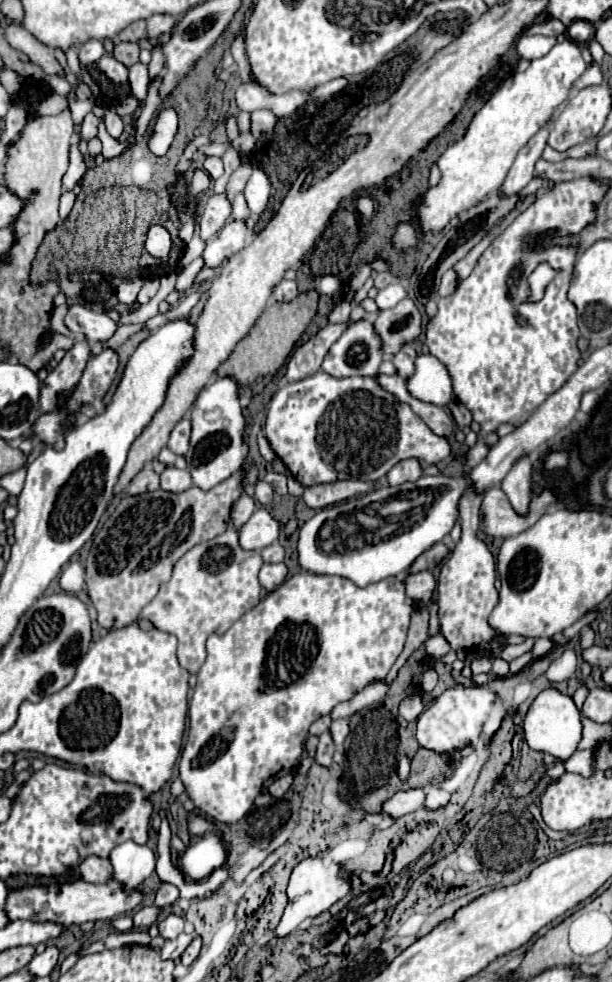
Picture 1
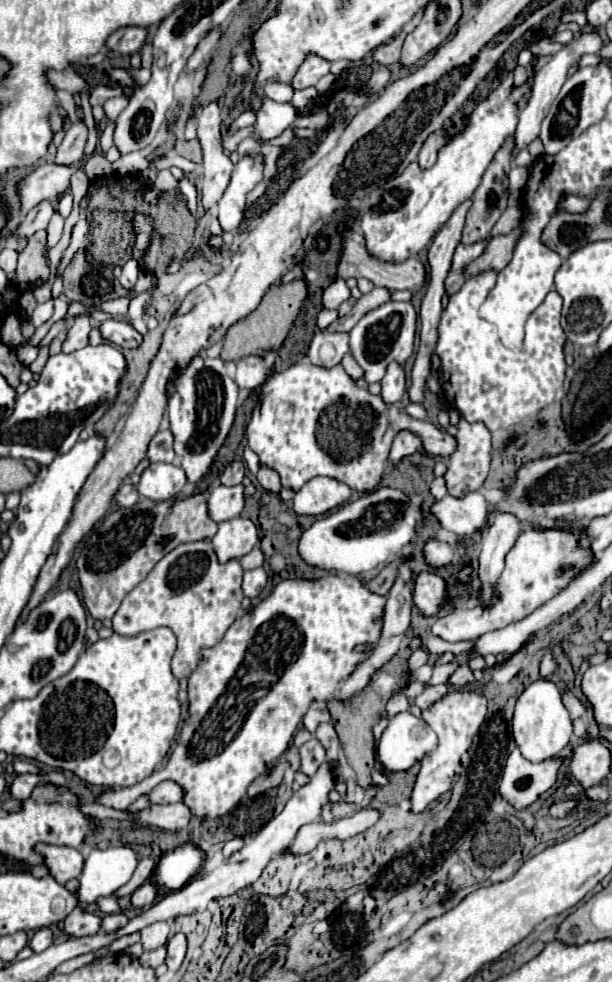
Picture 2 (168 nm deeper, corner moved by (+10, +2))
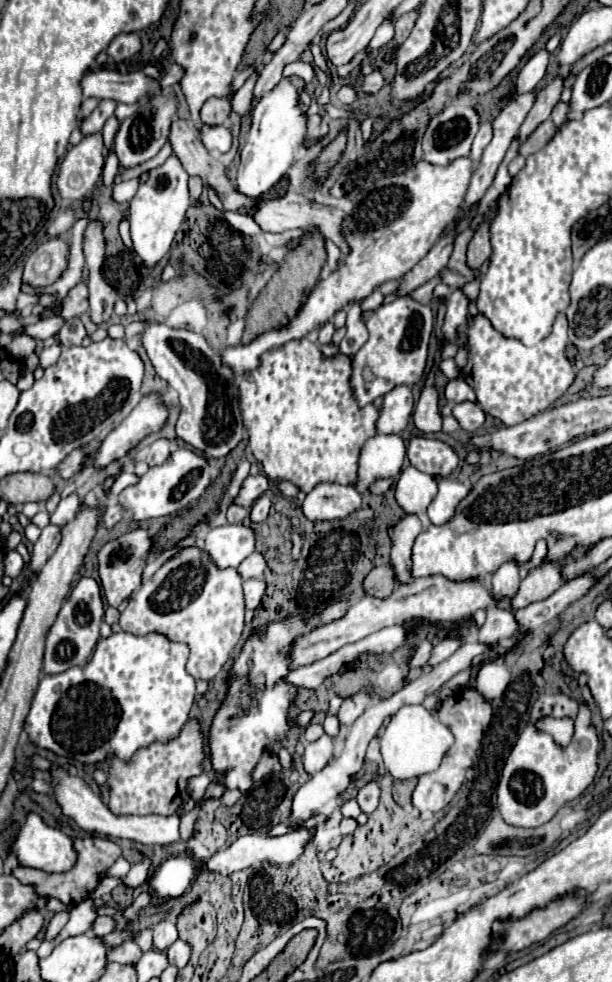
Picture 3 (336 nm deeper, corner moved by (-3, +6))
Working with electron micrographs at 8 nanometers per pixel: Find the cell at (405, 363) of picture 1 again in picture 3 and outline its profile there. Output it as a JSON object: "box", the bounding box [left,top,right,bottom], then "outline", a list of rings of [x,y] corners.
{"box":[378,384,414,434],"outline":[[[406,384],[396,386],[390,390],[380,406],[380,418],[378,418],[378,432],[380,434],[398,434],[406,428],[410,416],[414,410],[414,396],[412,388]]]}

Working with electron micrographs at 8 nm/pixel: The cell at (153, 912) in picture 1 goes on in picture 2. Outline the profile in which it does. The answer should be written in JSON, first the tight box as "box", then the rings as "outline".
{"box":[101,914,127,932],"outline":[[[109,914],[109,916],[103,916],[101,930],[103,932],[111,932],[111,930],[117,930],[117,928],[121,928],[125,924],[127,924],[127,916],[125,914]]]}

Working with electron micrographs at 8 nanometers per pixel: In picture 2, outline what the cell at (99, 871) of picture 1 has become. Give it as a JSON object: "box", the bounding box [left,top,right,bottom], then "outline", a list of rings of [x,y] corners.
{"box":[35,844,83,884],"outline":[[[35,844],[35,852],[43,856],[43,864],[49,868],[49,874],[65,884],[71,878],[77,878],[83,872],[83,854],[69,846],[53,846],[53,844]]]}

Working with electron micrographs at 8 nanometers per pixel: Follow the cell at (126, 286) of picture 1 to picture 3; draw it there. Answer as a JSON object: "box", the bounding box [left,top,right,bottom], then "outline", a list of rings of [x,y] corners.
{"box":[130,156,188,268],"outline":[[[170,156],[160,168],[150,170],[148,180],[130,200],[130,234],[134,242],[134,252],[142,260],[142,266],[154,268],[166,256],[188,206],[188,174],[180,166],[180,160],[176,156]]]}

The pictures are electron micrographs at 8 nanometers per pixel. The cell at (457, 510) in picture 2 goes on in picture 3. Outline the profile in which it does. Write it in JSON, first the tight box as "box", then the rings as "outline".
{"box":[428,480,470,526],"outline":[[[440,480],[438,482],[438,496],[428,506],[430,522],[436,526],[450,522],[458,504],[468,496],[468,492],[470,492],[468,484],[452,482],[452,480]]]}

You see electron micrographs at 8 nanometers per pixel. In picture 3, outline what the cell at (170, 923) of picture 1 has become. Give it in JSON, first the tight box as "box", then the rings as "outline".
{"box":[152,918,178,952],"outline":[[[166,918],[166,920],[158,922],[158,924],[154,924],[152,930],[154,930],[154,948],[160,950],[160,952],[168,950],[178,940],[174,918]]]}

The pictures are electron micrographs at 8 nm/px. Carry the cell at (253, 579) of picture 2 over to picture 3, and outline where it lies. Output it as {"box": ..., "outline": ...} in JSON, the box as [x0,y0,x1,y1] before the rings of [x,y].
{"box":[244,578,266,608],"outline":[[[250,578],[244,582],[244,598],[246,608],[258,608],[262,602],[262,596],[266,592],[266,582],[262,578]]]}

